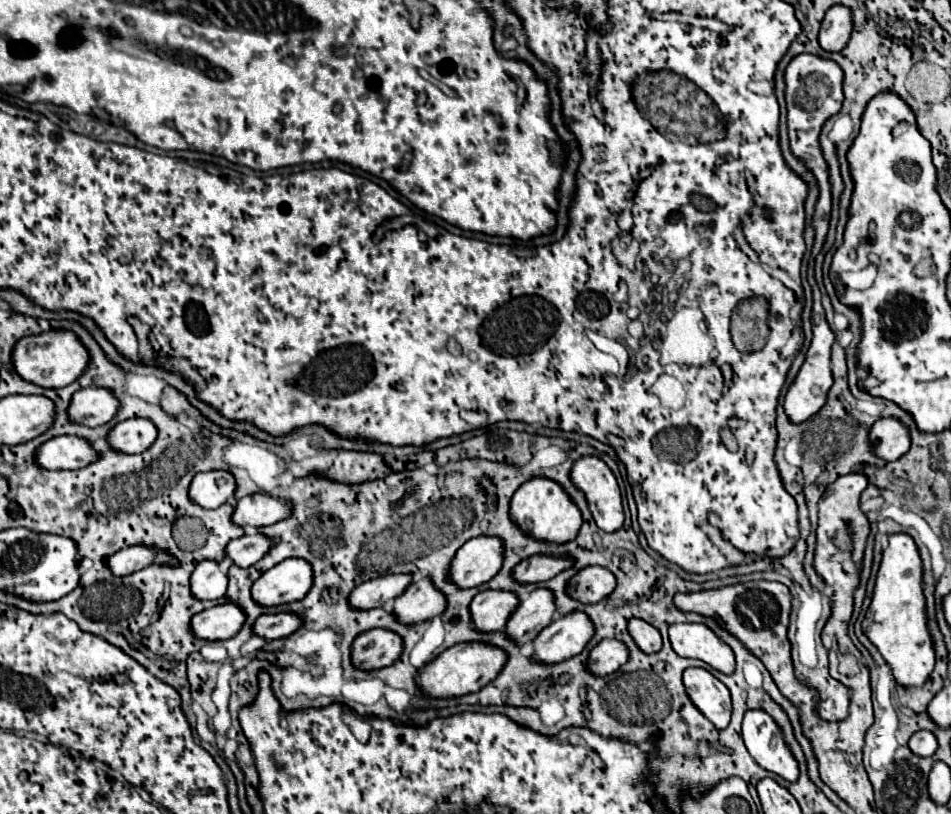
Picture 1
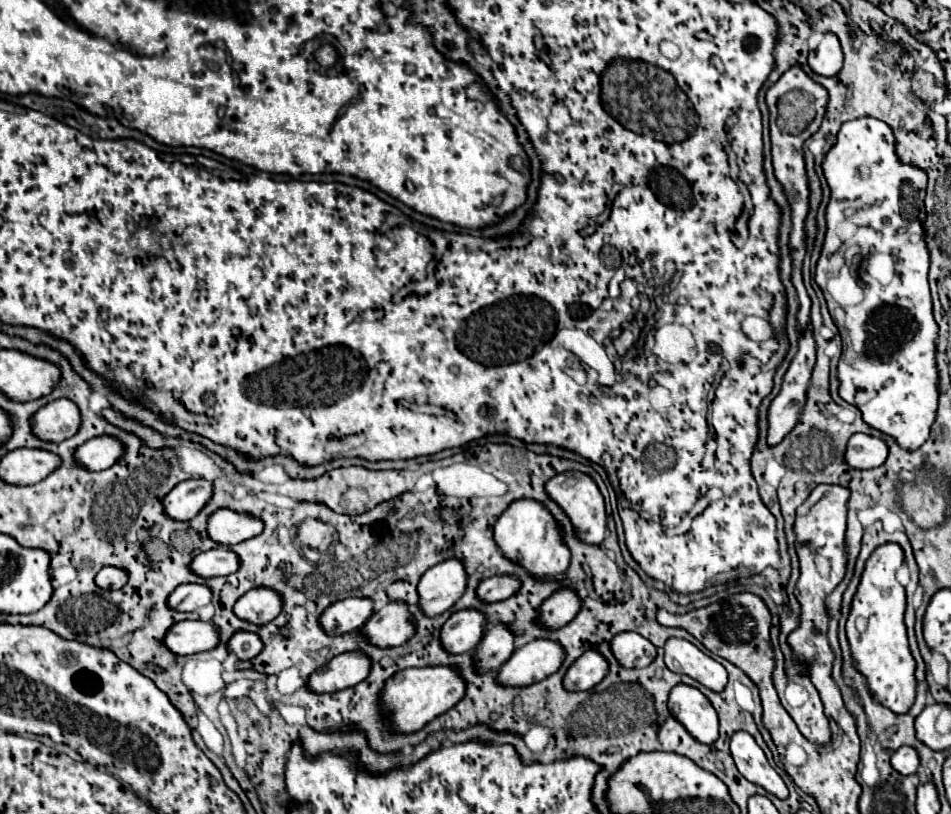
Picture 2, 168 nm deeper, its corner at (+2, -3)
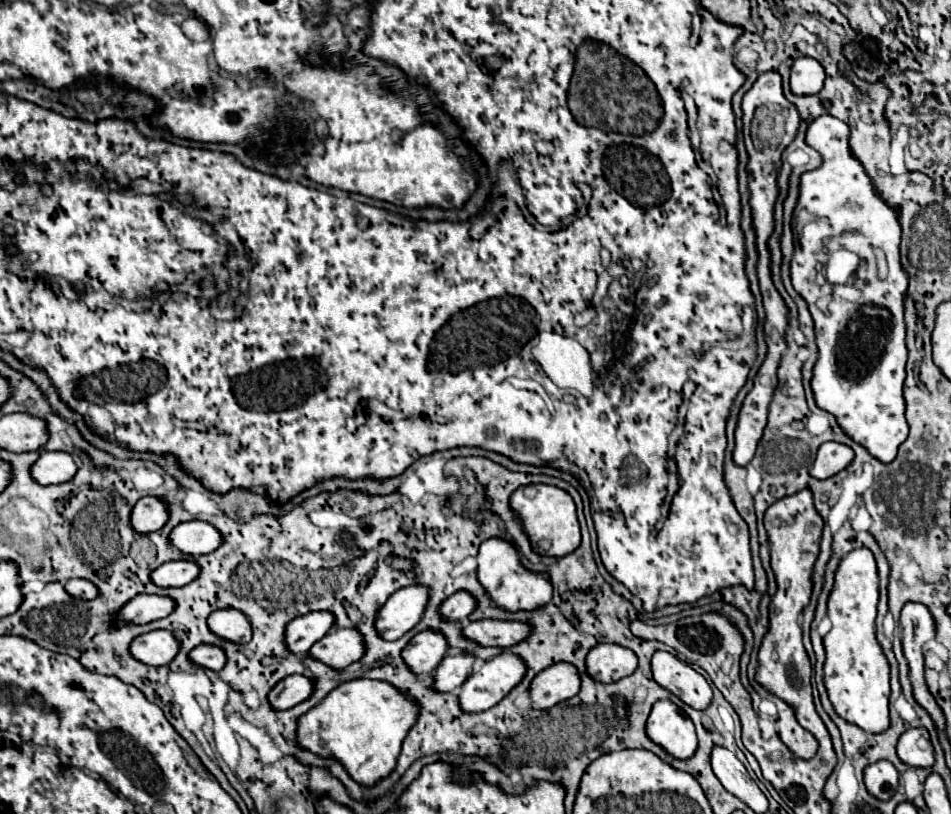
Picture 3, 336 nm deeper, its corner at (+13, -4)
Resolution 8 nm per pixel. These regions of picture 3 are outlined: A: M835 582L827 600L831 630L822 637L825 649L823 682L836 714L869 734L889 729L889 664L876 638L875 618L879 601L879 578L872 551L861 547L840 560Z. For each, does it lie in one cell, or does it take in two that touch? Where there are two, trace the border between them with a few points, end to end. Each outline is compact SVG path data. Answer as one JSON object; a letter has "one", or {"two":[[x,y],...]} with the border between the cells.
{"A":"one"}

